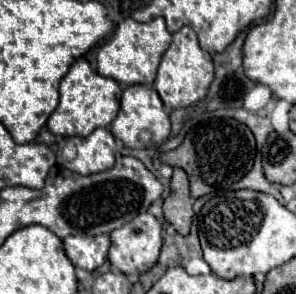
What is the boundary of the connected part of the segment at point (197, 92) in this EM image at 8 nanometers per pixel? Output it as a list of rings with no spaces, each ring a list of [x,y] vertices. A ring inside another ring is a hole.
[[[181,27],[177,33],[173,33],[173,43],[163,53],[159,71],[155,77],[155,91],[159,93],[165,110],[171,112],[181,107],[189,107],[203,99],[209,91],[209,85],[213,81],[213,61],[209,53],[199,47],[197,35],[191,27]]]

